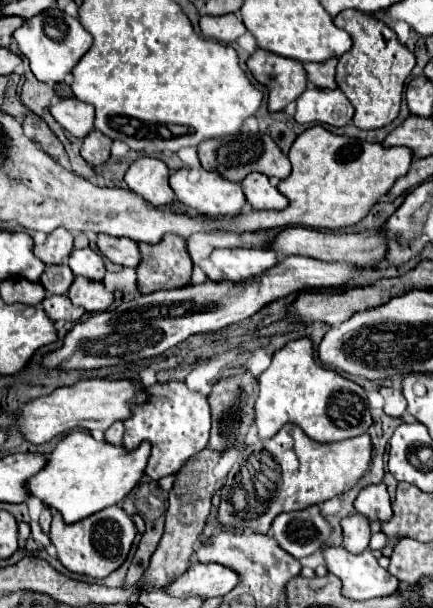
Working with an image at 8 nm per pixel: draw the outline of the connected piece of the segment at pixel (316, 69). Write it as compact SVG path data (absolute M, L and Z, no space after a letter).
M331 58L327 62L307 62L303 64L307 78L313 86L317 88L337 88L335 82L335 68L337 68L337 58Z

